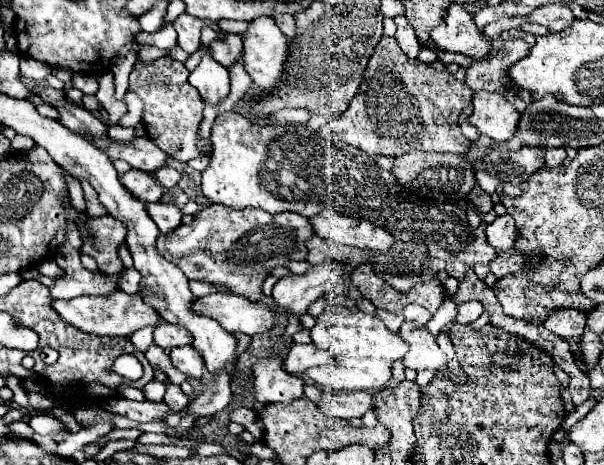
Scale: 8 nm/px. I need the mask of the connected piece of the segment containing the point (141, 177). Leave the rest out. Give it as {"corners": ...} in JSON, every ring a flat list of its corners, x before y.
{"corners":[[132,169,132,171,124,173,124,175,118,175,118,179,142,203,154,203,162,195,162,189,158,187,158,183,154,181,154,177,150,173]]}

